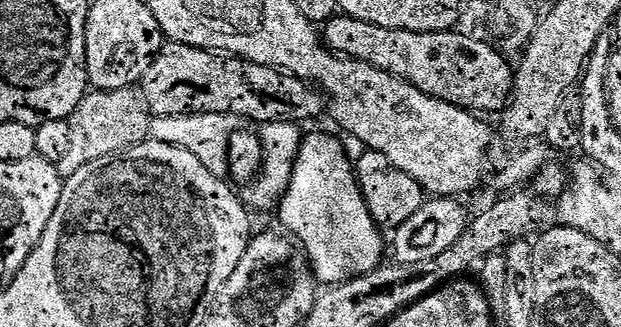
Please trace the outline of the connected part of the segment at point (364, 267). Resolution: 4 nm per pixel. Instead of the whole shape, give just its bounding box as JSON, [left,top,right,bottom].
[280,132,387,285]

